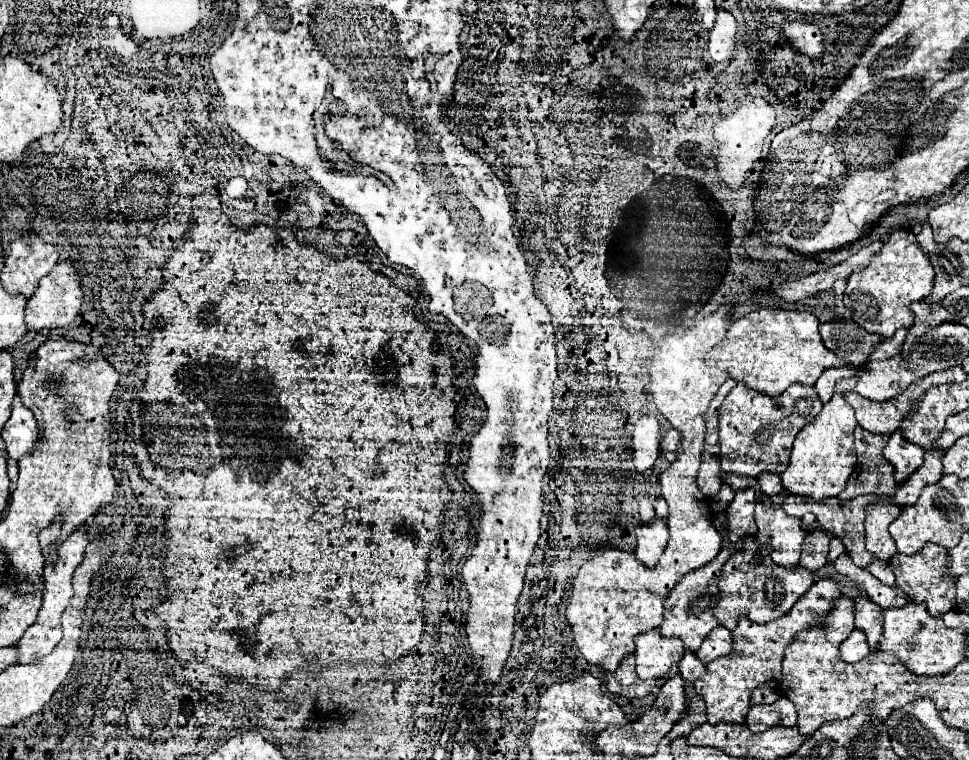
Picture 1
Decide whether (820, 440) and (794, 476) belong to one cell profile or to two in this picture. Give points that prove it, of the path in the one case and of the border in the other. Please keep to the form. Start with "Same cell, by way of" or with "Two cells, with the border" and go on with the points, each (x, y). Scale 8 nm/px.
Same cell, by way of (806, 457)

